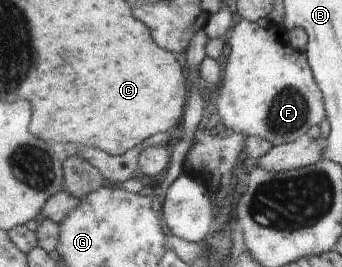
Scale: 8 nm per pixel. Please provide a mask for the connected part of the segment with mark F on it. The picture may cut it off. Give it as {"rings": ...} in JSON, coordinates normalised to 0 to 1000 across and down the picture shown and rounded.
{"rings":[[[708,71],[681,101],[664,161],[670,206],[646,221],[655,258],[646,337],[637,363],[611,363],[611,404],[635,404],[635,427],[673,487],[673,498],[713,498],[751,509],[798,547],[863,528],[889,509],[904,476],[930,468],[950,434],[944,375],[898,243],[898,213],[886,195],[863,191],[836,154],[842,116],[807,90],[754,101],[746,82]]]}

